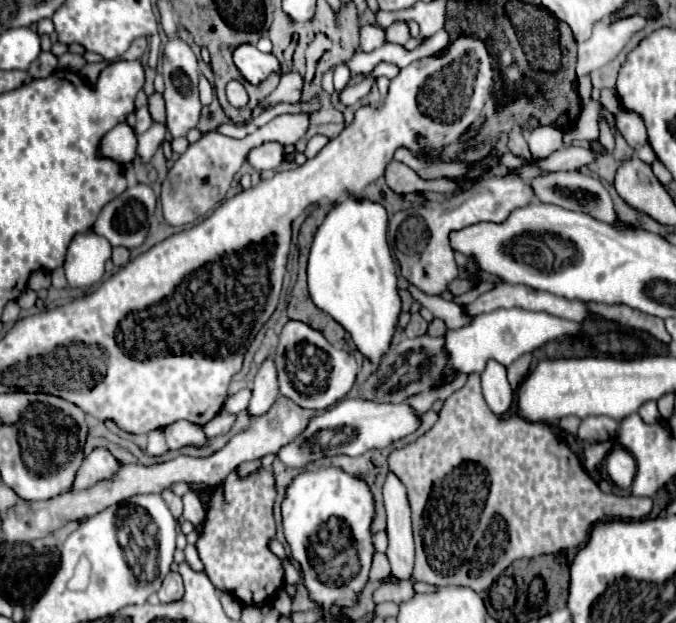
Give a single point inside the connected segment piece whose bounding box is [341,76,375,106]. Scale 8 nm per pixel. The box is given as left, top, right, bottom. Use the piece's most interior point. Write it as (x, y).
(351, 94)

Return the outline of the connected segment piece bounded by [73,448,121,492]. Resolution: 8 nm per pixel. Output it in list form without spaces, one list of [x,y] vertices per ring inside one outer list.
[[[97,448],[83,460],[83,464],[75,476],[75,482],[73,482],[73,490],[77,492],[77,490],[91,488],[99,480],[111,478],[119,468],[121,468],[119,462],[107,450]]]

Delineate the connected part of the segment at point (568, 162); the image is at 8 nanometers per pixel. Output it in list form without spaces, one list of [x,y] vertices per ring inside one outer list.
[[[559,148],[549,158],[539,160],[537,164],[543,170],[579,170],[581,166],[587,166],[595,160],[595,152],[589,148]]]

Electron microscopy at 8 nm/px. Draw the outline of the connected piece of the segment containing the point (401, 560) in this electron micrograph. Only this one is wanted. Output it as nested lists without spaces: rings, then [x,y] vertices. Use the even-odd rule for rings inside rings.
[[[389,472],[383,498],[387,508],[387,534],[389,548],[387,556],[391,562],[391,576],[397,580],[409,580],[413,572],[413,534],[411,534],[411,508],[407,502],[407,492],[401,480]]]

